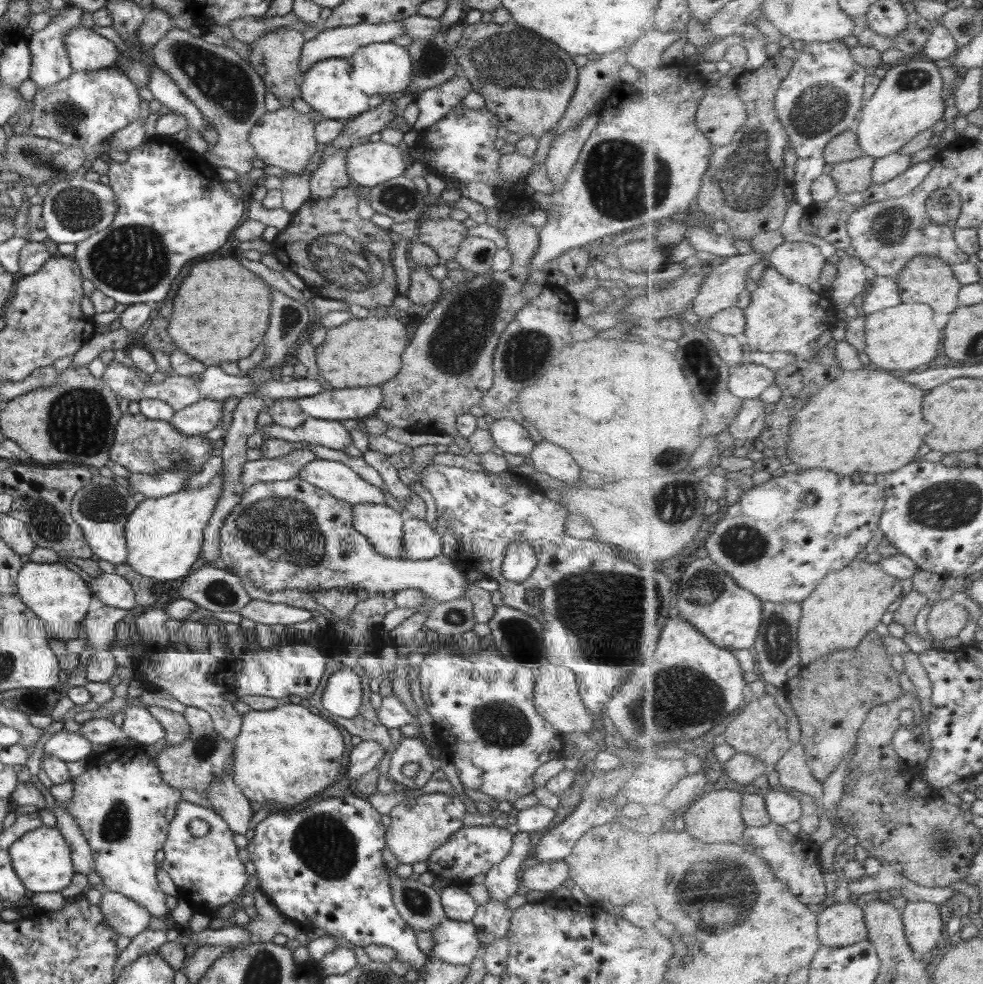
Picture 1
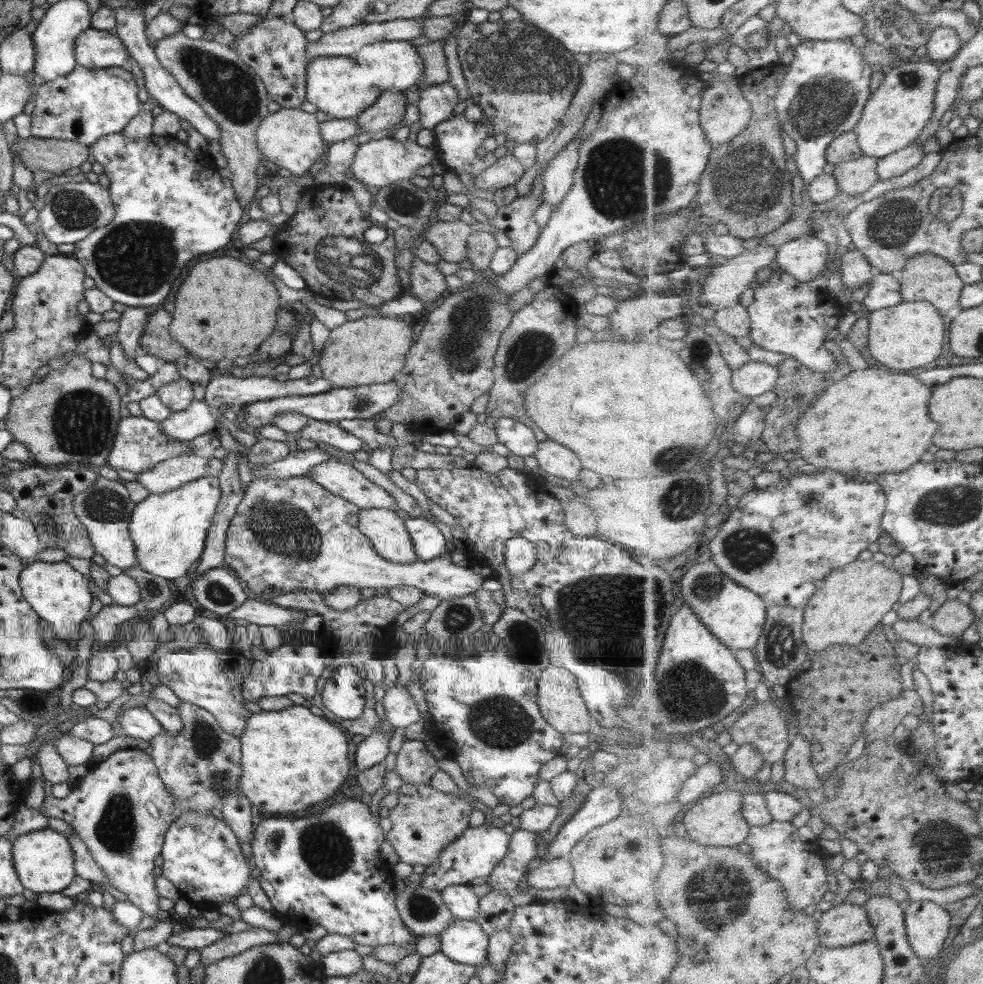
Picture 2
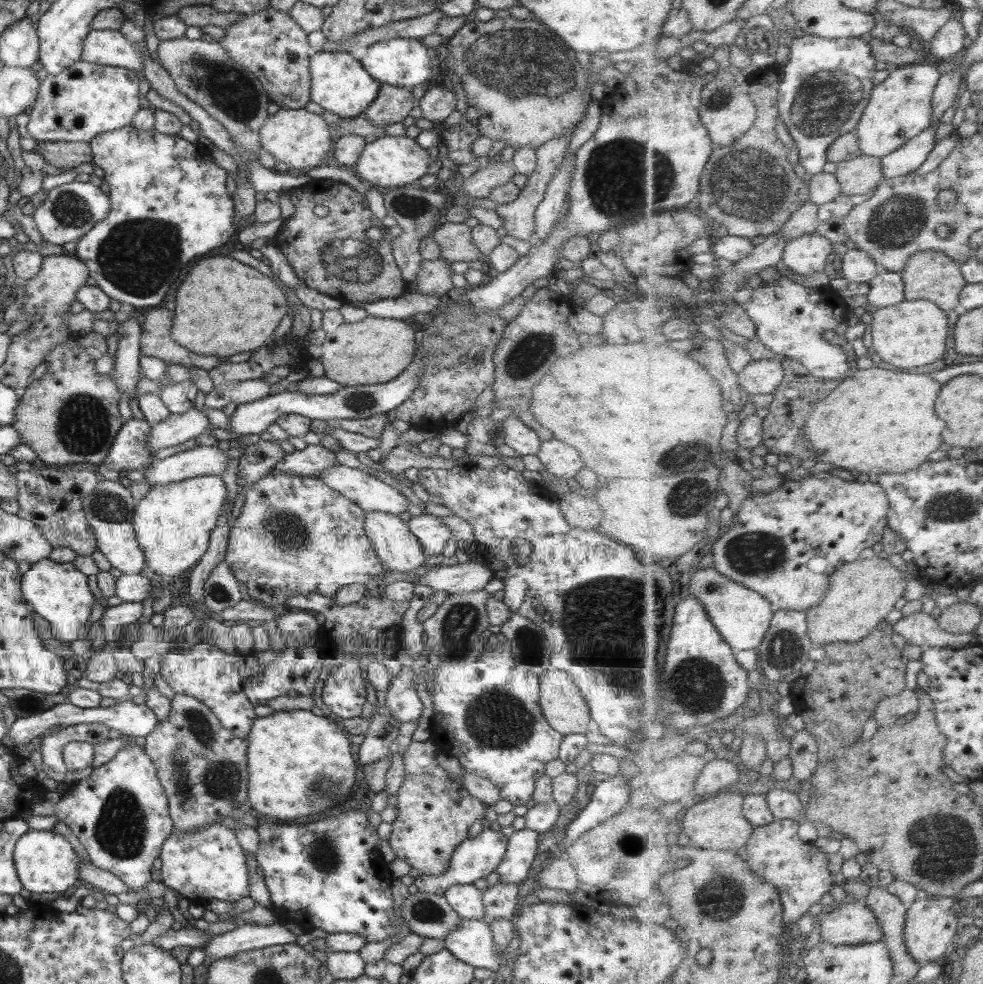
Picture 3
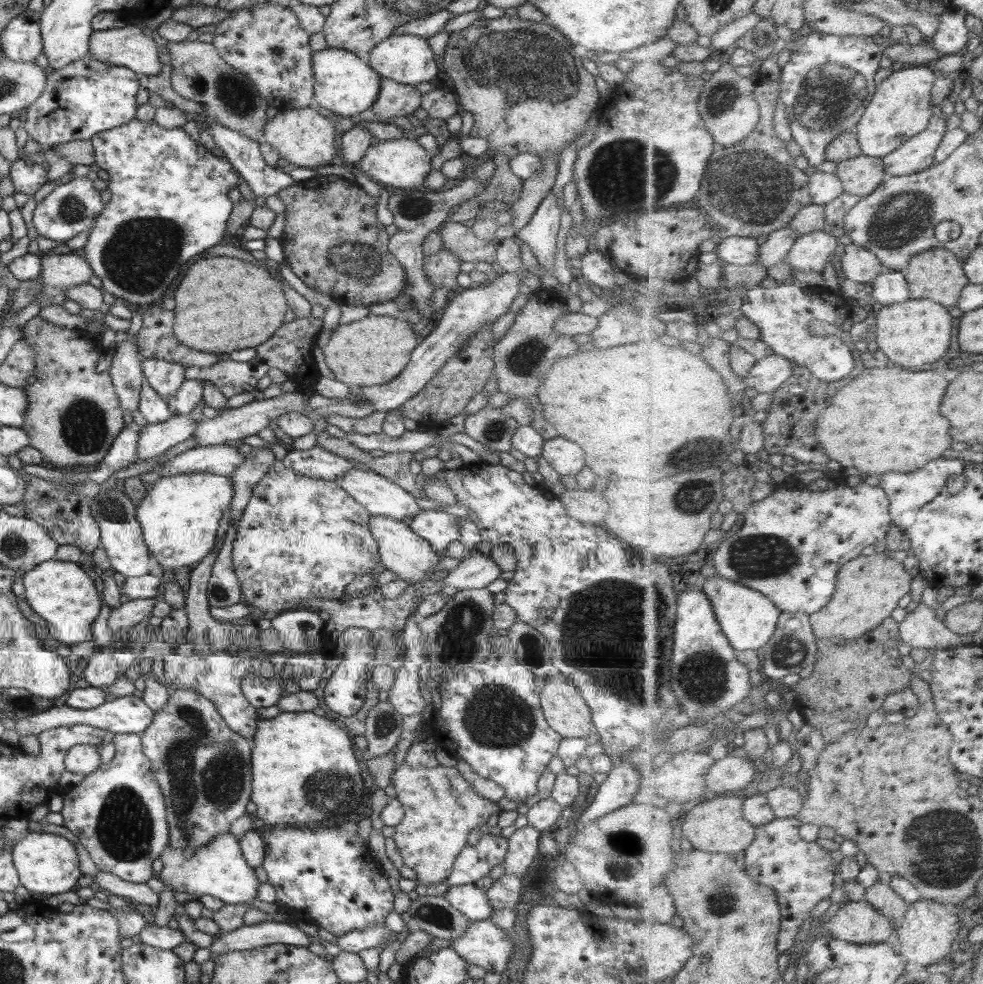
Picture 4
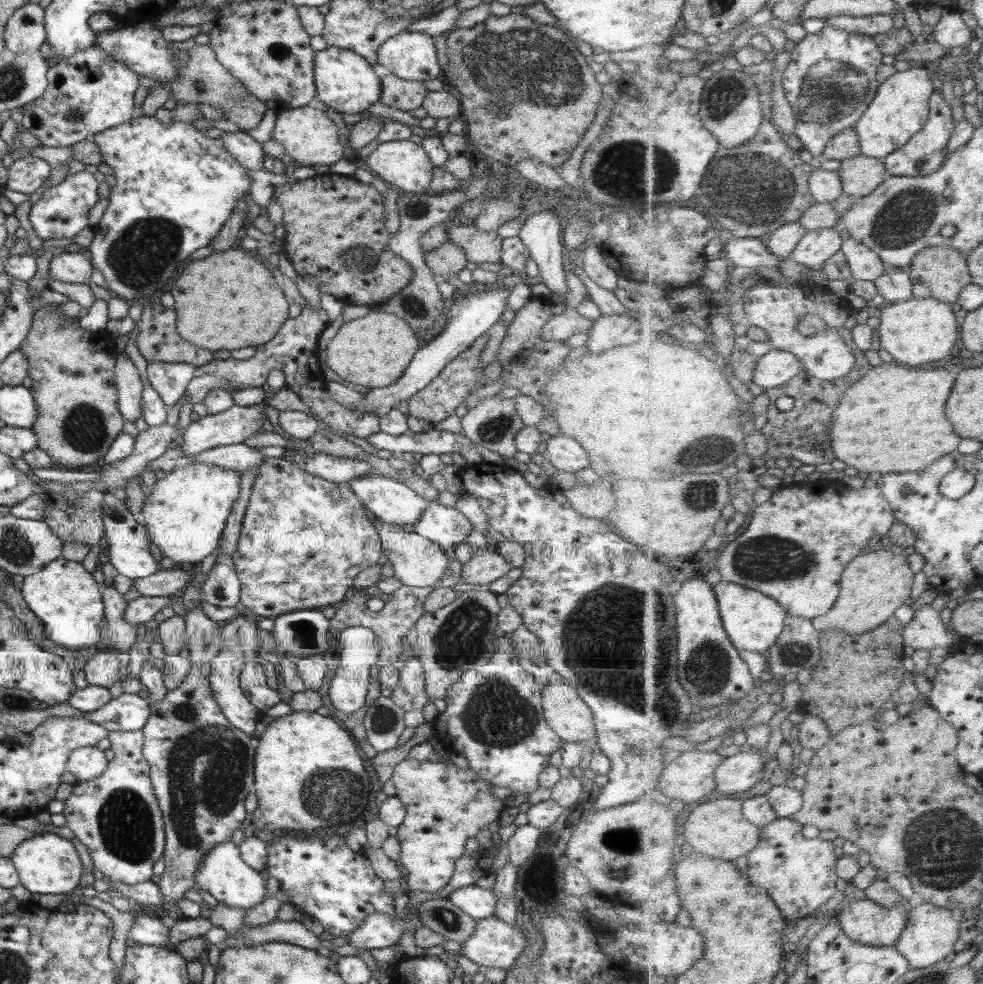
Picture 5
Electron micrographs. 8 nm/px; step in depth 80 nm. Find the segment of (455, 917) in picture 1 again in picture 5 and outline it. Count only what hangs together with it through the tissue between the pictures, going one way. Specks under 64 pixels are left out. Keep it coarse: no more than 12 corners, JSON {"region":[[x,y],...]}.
{"region":[[474,884],[447,898],[475,921],[491,917],[491,890]]}

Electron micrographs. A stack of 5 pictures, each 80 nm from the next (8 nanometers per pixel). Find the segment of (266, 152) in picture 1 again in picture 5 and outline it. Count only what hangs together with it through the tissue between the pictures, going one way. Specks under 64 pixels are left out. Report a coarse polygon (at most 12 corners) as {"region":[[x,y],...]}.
{"region":[[323,107],[276,115],[270,139],[300,166],[343,158]]}

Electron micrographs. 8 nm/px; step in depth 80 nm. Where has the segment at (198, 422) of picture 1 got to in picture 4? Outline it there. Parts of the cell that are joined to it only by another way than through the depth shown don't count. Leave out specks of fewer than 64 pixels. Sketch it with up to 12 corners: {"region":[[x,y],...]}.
{"region":[[172,414],[142,427],[137,461],[161,455],[185,442],[198,422]]}

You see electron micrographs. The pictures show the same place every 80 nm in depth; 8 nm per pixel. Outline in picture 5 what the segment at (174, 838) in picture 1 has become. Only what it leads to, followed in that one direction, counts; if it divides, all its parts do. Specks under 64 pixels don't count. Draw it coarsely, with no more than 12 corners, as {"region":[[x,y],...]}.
{"region":[[230,840],[199,858],[190,889],[247,910],[265,881]]}

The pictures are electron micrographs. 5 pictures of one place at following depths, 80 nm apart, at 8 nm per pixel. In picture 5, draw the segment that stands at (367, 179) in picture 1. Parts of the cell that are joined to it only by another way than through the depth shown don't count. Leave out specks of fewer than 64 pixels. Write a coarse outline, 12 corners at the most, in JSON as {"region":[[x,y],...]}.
{"region":[[407,140],[359,161],[408,193],[429,192],[430,158]]}

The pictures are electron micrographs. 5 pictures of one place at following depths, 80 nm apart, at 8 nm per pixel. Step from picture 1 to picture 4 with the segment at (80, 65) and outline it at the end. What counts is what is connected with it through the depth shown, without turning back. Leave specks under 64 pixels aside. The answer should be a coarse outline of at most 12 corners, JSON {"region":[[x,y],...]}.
{"region":[[132,24],[89,31],[92,58],[158,75],[155,42]]}

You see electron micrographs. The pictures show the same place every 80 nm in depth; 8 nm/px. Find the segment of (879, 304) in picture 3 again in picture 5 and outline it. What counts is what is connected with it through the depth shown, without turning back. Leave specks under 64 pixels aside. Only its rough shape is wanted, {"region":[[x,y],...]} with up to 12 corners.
{"region":[[889,265],[874,283],[891,304],[914,297],[908,269]]}

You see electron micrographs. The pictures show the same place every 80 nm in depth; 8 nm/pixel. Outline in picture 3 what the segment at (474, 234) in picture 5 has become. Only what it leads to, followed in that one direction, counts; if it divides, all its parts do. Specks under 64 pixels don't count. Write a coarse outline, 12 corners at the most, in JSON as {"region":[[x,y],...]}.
{"region":[[440,222],[429,235],[446,262],[477,260],[465,223]]}

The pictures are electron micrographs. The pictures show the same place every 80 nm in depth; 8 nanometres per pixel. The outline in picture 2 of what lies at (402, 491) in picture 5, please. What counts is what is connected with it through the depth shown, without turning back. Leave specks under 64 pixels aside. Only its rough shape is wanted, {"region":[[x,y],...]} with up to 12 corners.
{"region":[[334,458],[307,476],[358,509],[397,511],[394,498]]}

